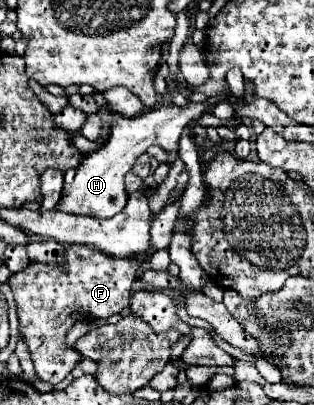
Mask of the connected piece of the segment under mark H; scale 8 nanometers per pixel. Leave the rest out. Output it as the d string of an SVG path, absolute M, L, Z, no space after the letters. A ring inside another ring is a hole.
M94 93L92 97L102 111L112 115L108 139L96 151L86 153L78 167L68 169L64 173L64 191L62 191L62 199L58 203L58 209L66 211L66 213L108 219L110 215L116 215L118 211L122 211L122 207L126 207L128 193L124 187L124 175L132 169L134 161L152 145L158 145L158 147L170 151L170 159L167 163L174 161L178 157L178 139L181 137L182 129L190 121L196 121L204 113L212 111L216 103L226 99L226 93L218 93L214 97L208 97L206 101L200 101L200 103L186 103L182 107L178 107L174 103L168 103L168 105L164 103L158 109L150 109L150 111L136 115L136 117L122 117L122 115L110 111L102 93Z

